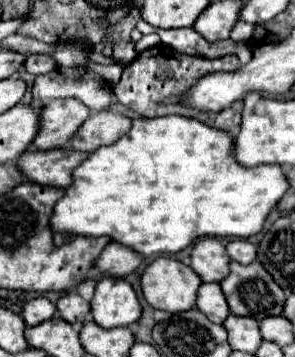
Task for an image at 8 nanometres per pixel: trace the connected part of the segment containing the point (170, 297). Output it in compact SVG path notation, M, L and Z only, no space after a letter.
M165 256L153 260L141 276L145 300L153 308L171 314L185 312L195 306L199 284L199 276L189 266Z

